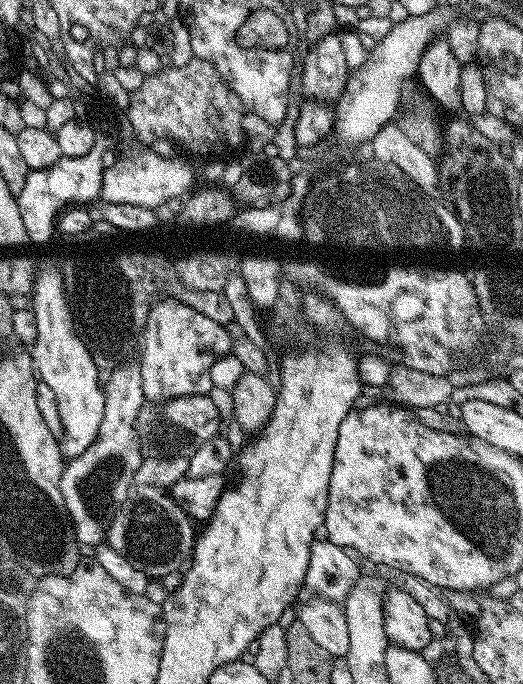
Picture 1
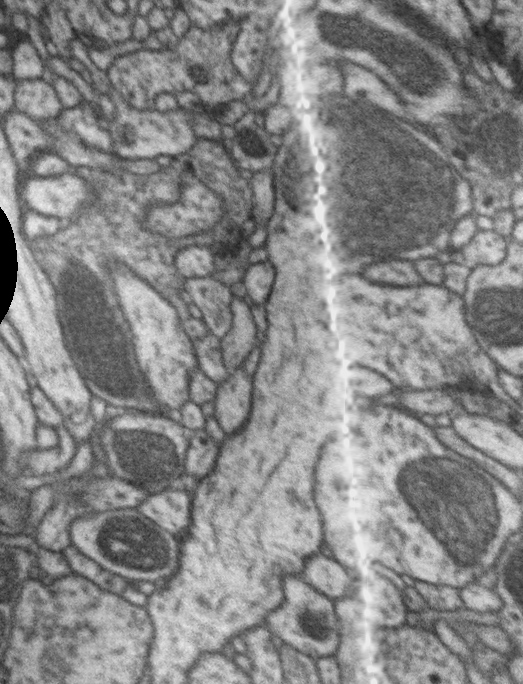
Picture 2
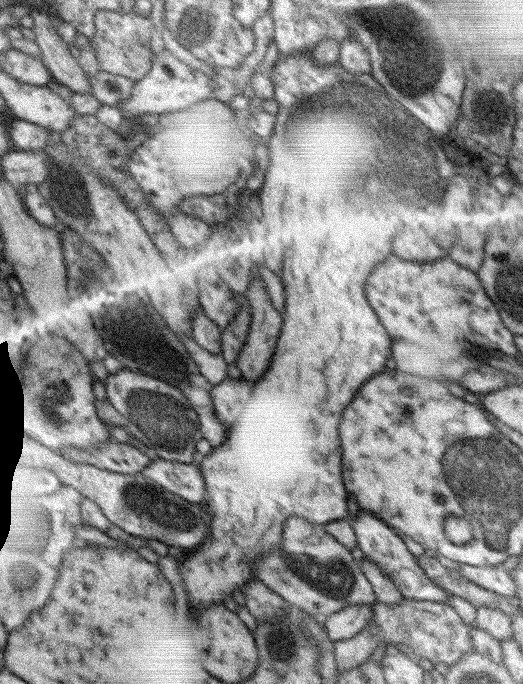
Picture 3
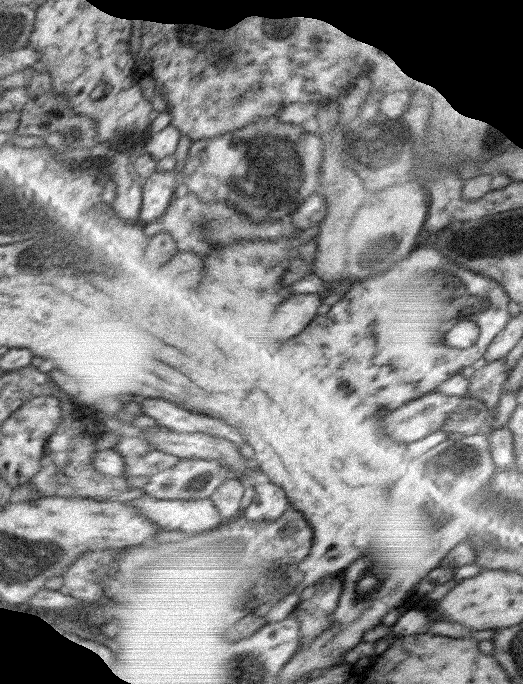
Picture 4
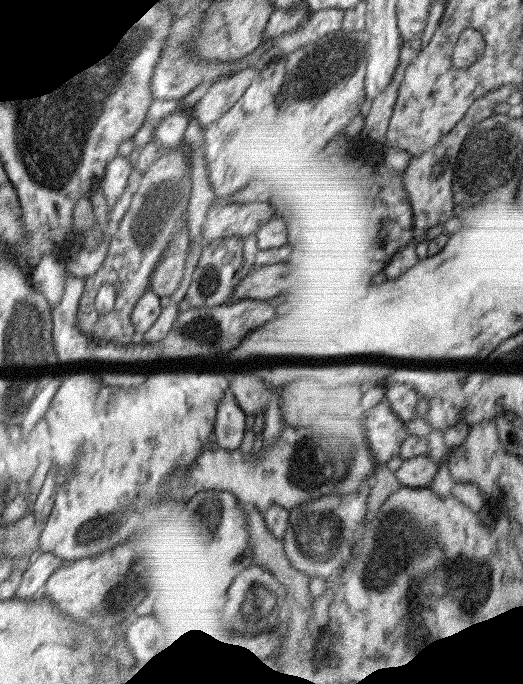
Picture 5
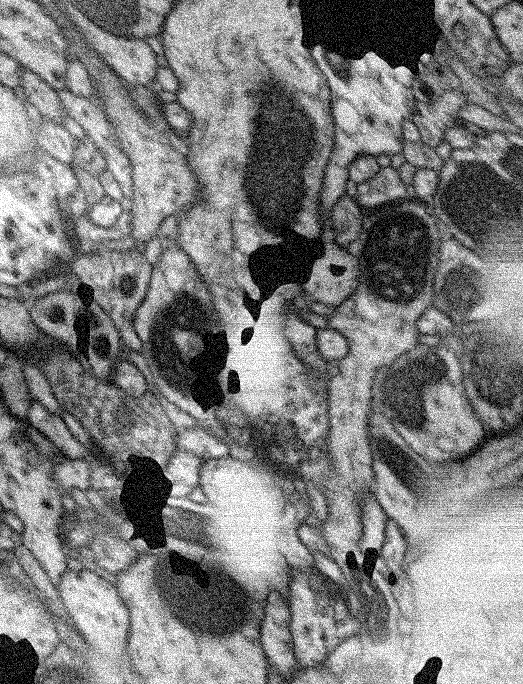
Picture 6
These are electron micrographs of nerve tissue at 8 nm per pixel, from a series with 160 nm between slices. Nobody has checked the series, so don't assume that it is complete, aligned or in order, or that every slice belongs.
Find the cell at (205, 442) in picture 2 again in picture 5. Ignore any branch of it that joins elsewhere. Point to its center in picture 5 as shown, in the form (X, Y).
(148, 307)

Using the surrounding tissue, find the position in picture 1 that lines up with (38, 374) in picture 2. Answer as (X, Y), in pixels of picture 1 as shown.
(47, 366)

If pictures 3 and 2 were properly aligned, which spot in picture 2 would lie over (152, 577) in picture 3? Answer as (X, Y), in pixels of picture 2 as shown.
(124, 613)

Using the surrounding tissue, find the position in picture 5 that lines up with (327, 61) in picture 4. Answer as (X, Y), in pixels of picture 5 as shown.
(349, 641)

